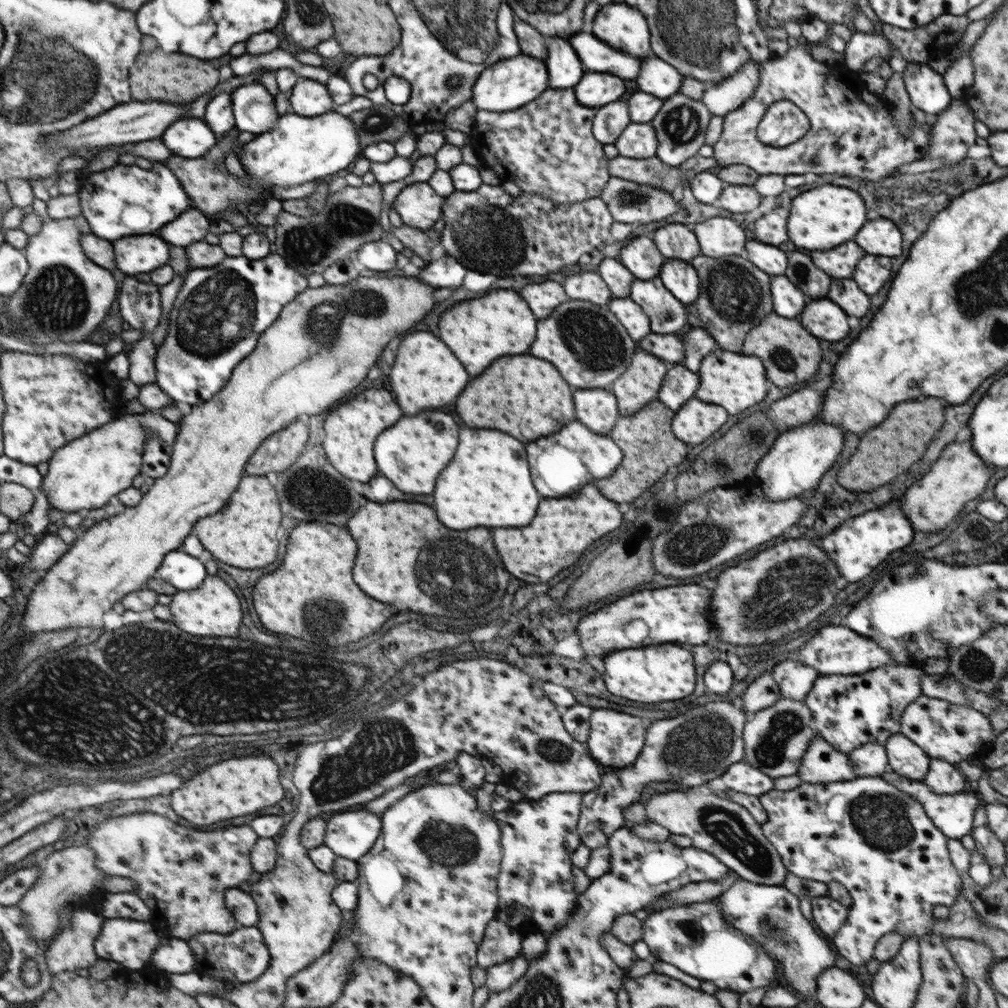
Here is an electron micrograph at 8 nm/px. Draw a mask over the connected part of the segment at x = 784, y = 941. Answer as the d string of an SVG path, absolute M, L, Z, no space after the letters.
M740 879L731 887L728 887L728 890L725 890L718 900L721 902L720 912L729 922L729 925L752 937L753 941L759 942L769 952L769 955L777 964L778 974L786 978L785 983L791 986L791 990L794 990L796 994L814 996L817 989L818 975L824 969L835 966L836 953L830 949L826 939L816 933L816 929L810 925L810 921L806 920L802 915L799 904L800 898L782 885L768 886Z

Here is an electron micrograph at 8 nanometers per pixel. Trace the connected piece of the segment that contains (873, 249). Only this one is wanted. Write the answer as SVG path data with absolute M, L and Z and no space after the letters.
M888 218L868 220L866 226L856 234L856 244L868 254L898 256L902 250L902 235L898 226Z

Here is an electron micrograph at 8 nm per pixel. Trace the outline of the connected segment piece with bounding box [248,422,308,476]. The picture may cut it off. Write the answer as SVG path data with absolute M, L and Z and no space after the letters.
M292 422L278 433L271 434L268 442L260 446L260 454L248 462L250 476L264 476L268 472L282 472L296 462L296 456L304 452L308 442L308 428L300 422Z

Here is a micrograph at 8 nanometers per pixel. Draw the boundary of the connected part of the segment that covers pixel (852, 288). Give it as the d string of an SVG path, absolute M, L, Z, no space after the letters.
M832 280L828 298L836 302L848 316L862 318L870 308L870 298L864 294L854 280Z

